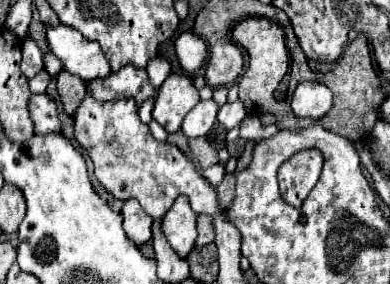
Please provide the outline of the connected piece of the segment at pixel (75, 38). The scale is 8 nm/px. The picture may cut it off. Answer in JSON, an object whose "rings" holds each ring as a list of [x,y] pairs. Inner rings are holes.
{"rings":[[[65,25],[49,27],[47,41],[69,73],[87,83],[109,77],[111,67],[101,51],[101,45],[97,41],[85,39],[77,29]]]}

